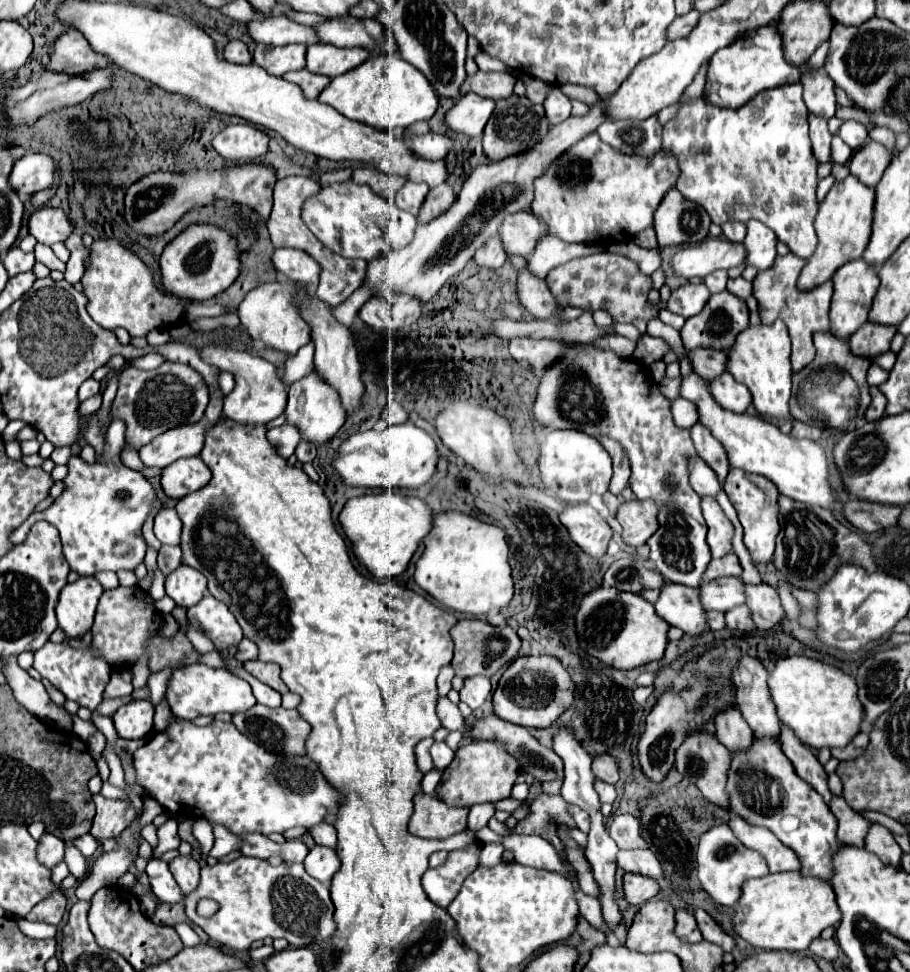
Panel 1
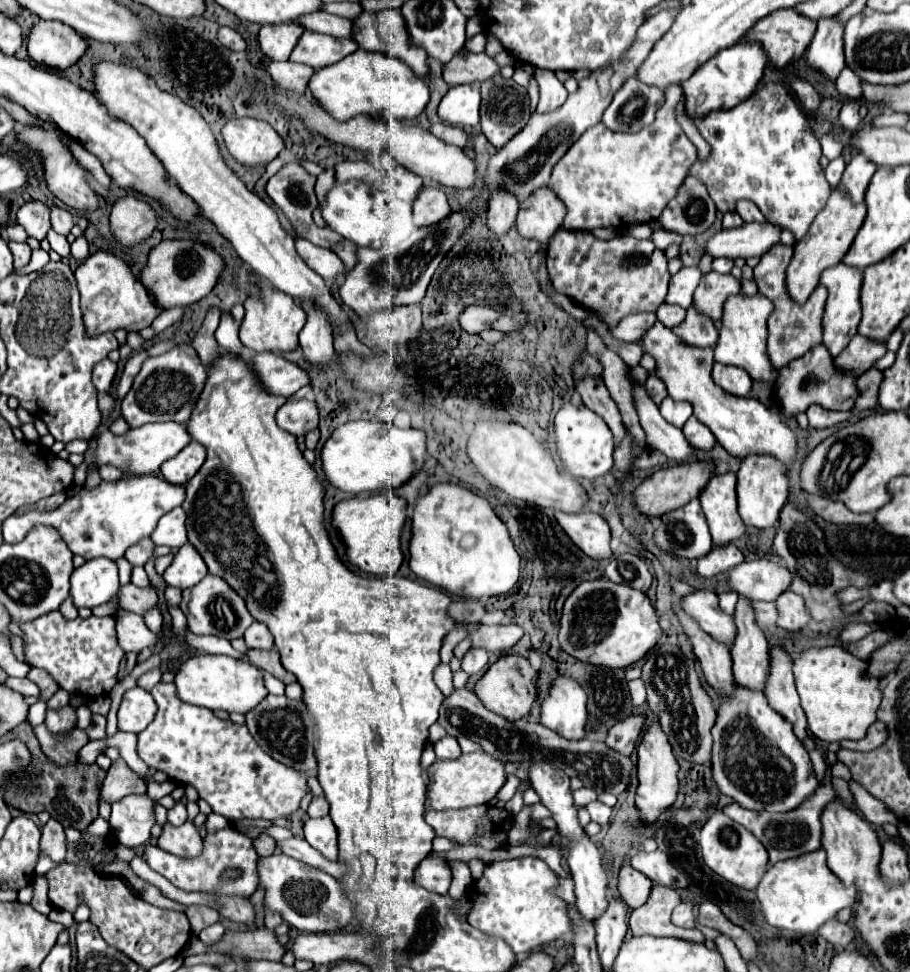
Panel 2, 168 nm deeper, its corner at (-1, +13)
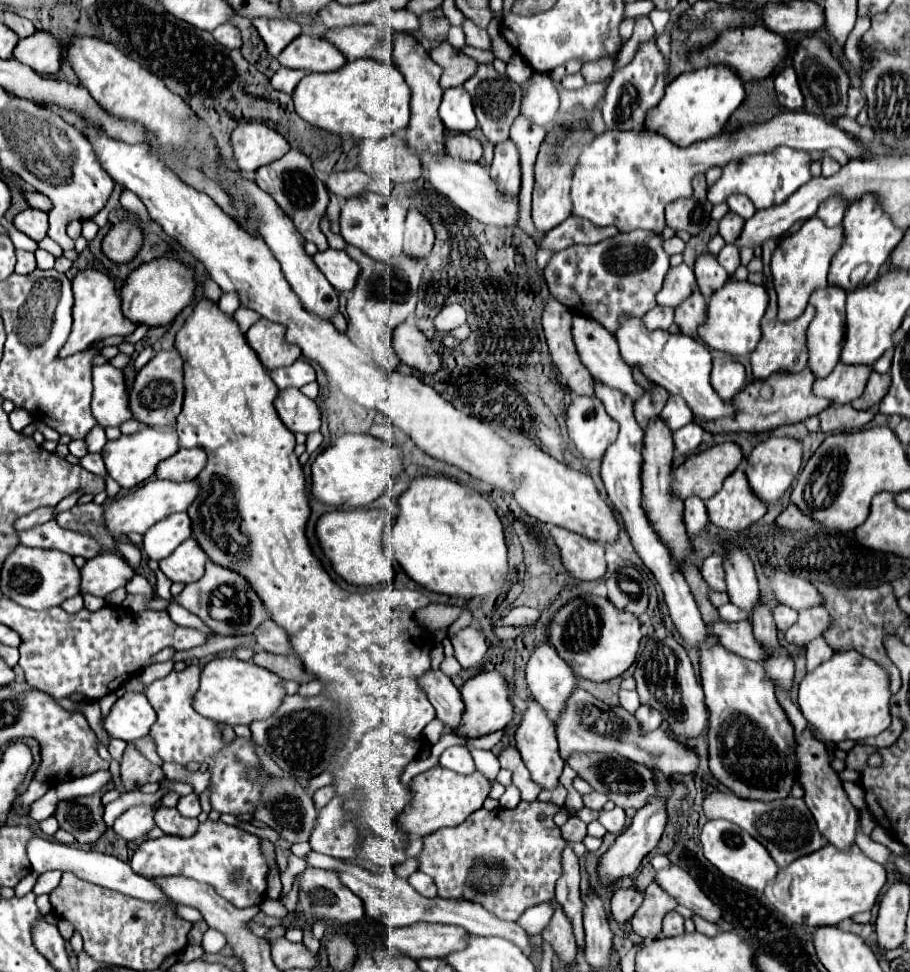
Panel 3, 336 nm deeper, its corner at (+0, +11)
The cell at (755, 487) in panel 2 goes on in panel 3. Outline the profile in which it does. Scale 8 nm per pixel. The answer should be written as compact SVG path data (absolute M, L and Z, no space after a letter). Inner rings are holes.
M770 437L754 447L750 457L746 459L746 477L754 493L766 503L774 503L784 495L784 491L792 485L802 465L802 443L792 437Z

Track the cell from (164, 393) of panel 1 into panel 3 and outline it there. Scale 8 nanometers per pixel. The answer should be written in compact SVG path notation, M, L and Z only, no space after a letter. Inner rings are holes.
M160 351L154 359L144 365L134 381L134 387L130 391L130 409L134 417L148 427L172 427L176 423L176 417L182 409L184 399L184 383L182 383L182 359L176 355L178 351Z

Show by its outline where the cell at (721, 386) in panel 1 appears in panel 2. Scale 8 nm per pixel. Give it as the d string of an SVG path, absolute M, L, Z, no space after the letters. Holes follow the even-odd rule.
M715 363L713 365L713 381L725 389L731 395L739 395L745 397L751 389L751 377L749 373L745 373L745 369L737 369L735 365L721 365Z

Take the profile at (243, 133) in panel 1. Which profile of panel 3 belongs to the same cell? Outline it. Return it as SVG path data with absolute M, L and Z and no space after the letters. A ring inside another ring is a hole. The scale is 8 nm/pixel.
M258 121L236 127L232 133L232 147L238 169L244 173L254 173L258 167L284 157L290 149L288 141L278 131Z

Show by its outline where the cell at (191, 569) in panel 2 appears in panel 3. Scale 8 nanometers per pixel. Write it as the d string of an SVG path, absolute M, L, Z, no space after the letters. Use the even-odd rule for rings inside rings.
M190 537L172 555L168 555L168 559L160 561L160 569L172 581L192 583L204 575L206 557L208 555L204 555L204 551L196 543L196 539Z

